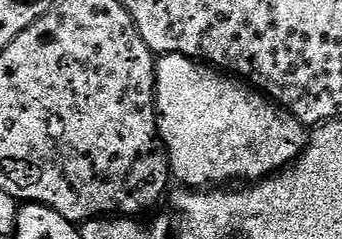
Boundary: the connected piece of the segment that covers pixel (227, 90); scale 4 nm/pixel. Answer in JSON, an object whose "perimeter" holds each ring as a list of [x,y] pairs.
{"perimeter":[[[168,53],[166,55],[160,56],[155,66],[155,111],[159,114],[159,135],[163,138],[163,145],[167,149],[167,158],[169,159],[169,163],[171,164],[171,176],[176,182],[180,181],[180,183],[183,184],[180,186],[190,187],[195,191],[202,190],[204,187],[223,187],[228,183],[254,183],[256,181],[261,181],[264,177],[272,176],[286,169],[288,165],[294,163],[295,160],[297,160],[298,157],[303,153],[304,149],[306,149],[309,140],[308,126],[304,125],[303,122],[298,121],[298,119],[296,119],[296,117],[293,116],[292,113],[288,111],[288,109],[284,109],[281,105],[276,105],[270,97],[260,93],[258,89],[254,87],[248,87],[242,80],[236,79],[234,76],[228,75],[206,63],[200,63],[195,61],[191,57],[182,57],[181,55],[177,55],[176,53]]]}

